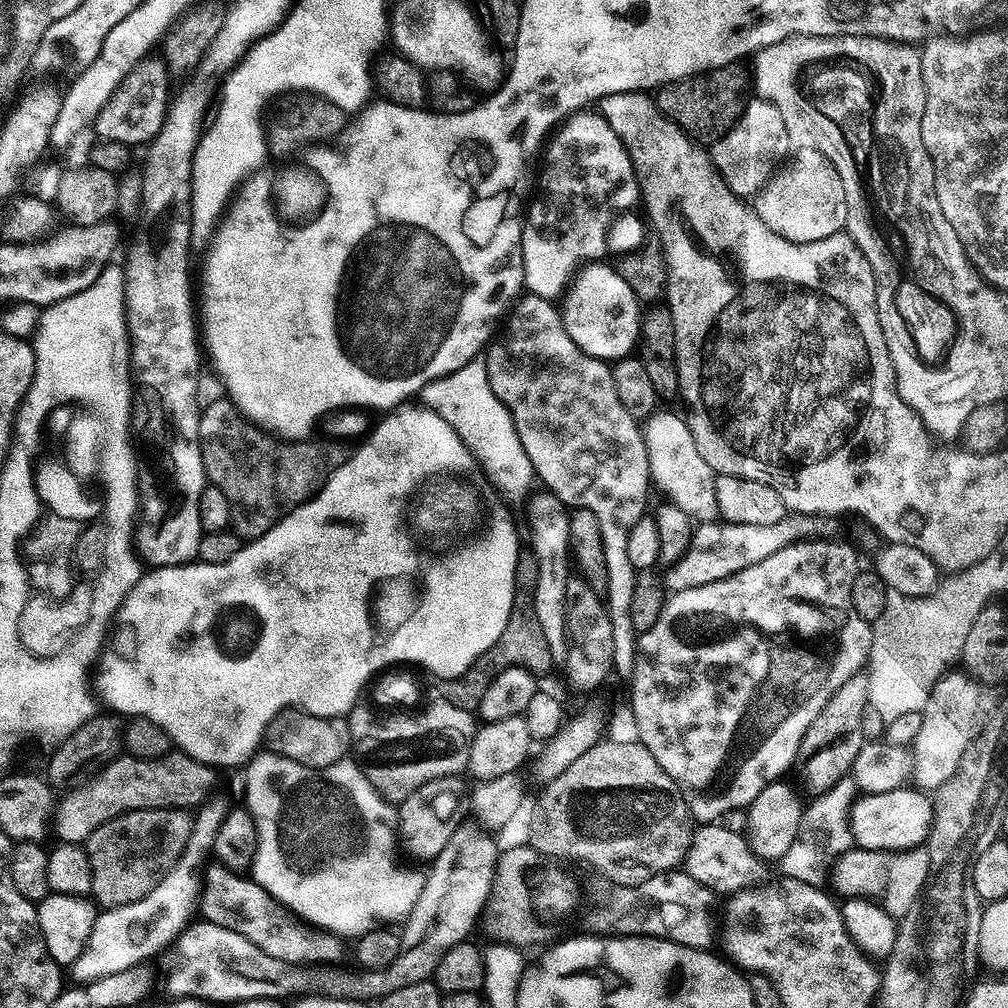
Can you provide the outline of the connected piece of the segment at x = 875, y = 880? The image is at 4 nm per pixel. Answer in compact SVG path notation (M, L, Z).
M853 846L848 852L835 858L831 865L830 884L841 892L841 897L860 896L863 900L872 900L882 906L886 914L899 918L920 897L927 873L928 854L923 847L898 848L891 852Z

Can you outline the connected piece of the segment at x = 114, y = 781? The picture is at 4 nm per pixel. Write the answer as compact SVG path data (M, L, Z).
M169 750L161 756L121 754L104 765L95 776L69 788L59 797L54 812L54 832L66 844L83 845L98 826L124 812L143 808L183 808L192 810L216 788L217 769L190 758L185 752Z

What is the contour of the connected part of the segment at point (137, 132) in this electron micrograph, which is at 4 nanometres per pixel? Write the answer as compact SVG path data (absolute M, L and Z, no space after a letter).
M145 58L134 66L121 80L121 84L114 90L112 97L102 106L94 123L94 131L100 135L101 141L110 144L127 144L135 146L147 145L164 124L164 117L168 115L170 101L168 101L169 74L161 59Z

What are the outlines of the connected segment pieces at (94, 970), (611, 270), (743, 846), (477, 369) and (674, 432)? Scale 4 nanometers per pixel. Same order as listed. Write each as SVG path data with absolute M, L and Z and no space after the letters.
M193 823L192 833L188 839L188 847L185 848L183 857L177 860L174 867L164 875L162 882L158 882L158 886L154 886L154 890L150 890L150 894L146 894L146 898L138 898L138 902L130 902L126 906L105 908L97 915L94 930L90 930L90 938L82 950L82 954L78 954L78 958L74 958L74 962L70 966L70 972L72 972L73 978L76 979L73 981L77 985L92 984L98 978L106 978L110 974L118 974L140 966L143 960L148 959L155 952L166 947L167 944L169 947L169 944L180 935L183 928L193 919L194 913L197 911L198 868L196 872L196 863L200 860L200 852L205 851L207 853L211 849L215 837L215 823Z
M593 262L585 265L573 277L567 292L562 297L562 315L566 334L587 356L605 362L623 360L633 355L632 348L641 339L642 304L615 267L608 262Z
M704 822L693 831L690 850L686 854L682 868L690 874L690 878L694 878L694 882L702 882L702 886L717 894L735 894L745 892L749 888L759 888L769 879L769 865L748 845L747 835L730 830L723 822Z
M484 359L471 360L458 370L431 380L422 389L423 396L423 407L434 410L434 414L438 414L442 422L450 422L454 434L458 434L458 438L466 442L468 449L474 453L484 471L495 481L505 497L527 497L533 491L532 463L530 458L526 458L526 450L522 450L518 430L514 430L514 422L506 406L502 406L494 390L490 390L490 378L486 374Z
M657 410L643 421L642 431L648 455L648 475L651 483L665 492L667 499L678 510L686 510L686 514L696 522L715 520L720 515L718 498L714 498L714 482L716 476L711 466L698 454L698 446L694 446L692 431L688 429L687 419L683 415L675 416L672 412Z

